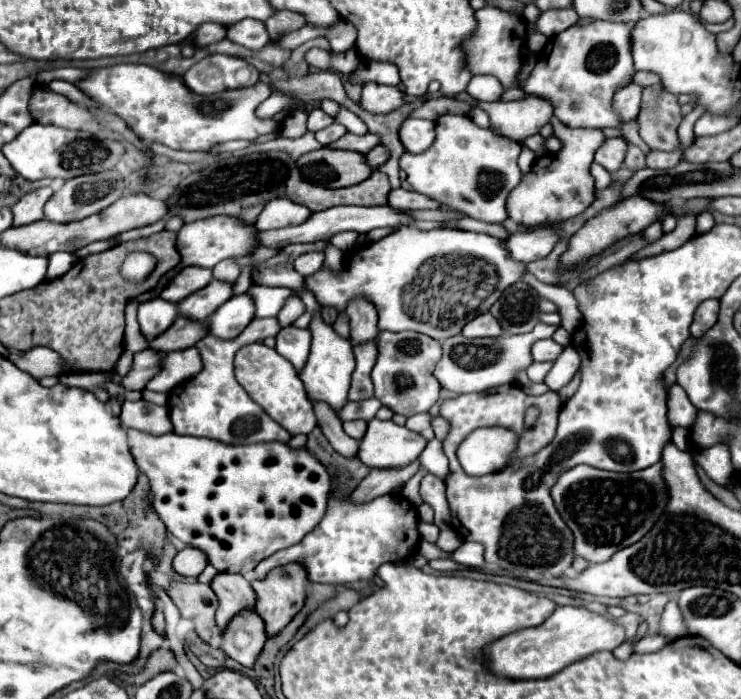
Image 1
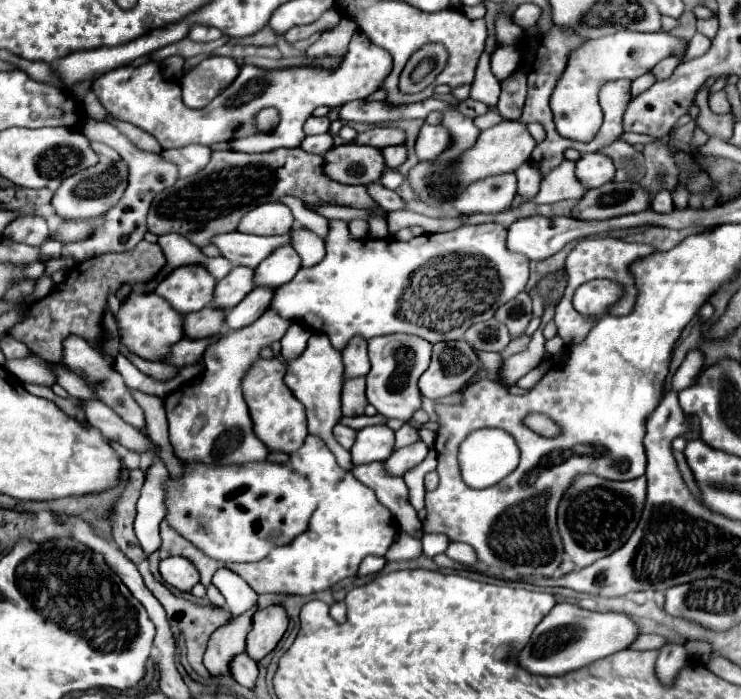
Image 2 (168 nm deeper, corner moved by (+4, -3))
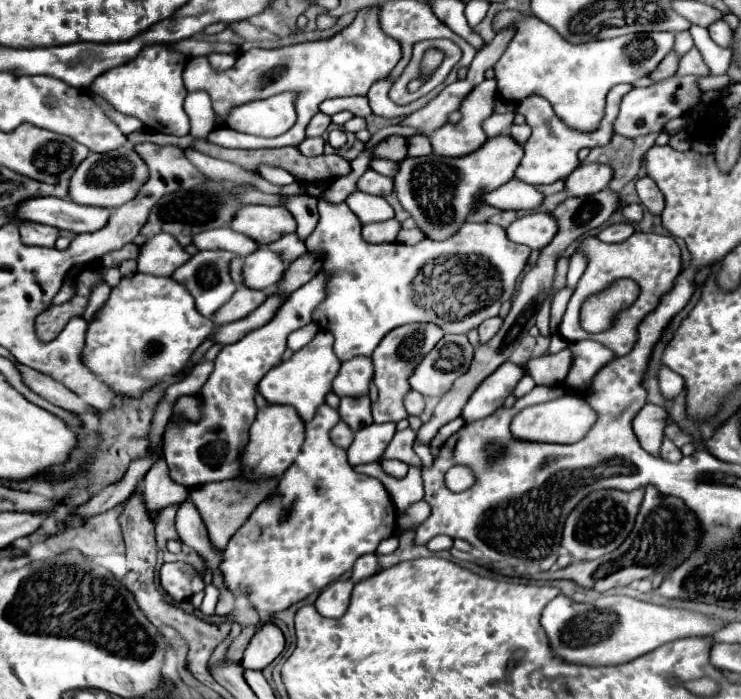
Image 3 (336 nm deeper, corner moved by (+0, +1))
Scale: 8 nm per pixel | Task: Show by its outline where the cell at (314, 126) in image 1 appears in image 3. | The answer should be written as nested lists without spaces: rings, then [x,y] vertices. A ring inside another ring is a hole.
[[[318,113],[318,115],[314,115],[312,121],[308,123],[308,127],[306,127],[306,135],[308,135],[308,137],[324,135],[326,129],[328,129],[328,125],[330,125],[330,117],[324,115],[324,113]]]

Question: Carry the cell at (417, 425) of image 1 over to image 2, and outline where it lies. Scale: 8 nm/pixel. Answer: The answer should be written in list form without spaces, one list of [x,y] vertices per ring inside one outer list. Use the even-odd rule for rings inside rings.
[[[404,423],[398,433],[396,433],[396,443],[394,443],[394,449],[400,449],[404,445],[412,445],[412,441],[418,441],[418,429],[416,427],[410,427],[408,423]]]

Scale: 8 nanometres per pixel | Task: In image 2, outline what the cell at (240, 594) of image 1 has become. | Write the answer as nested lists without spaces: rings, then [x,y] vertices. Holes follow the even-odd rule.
[[[256,607],[252,611],[246,611],[244,615],[232,619],[228,625],[224,625],[224,629],[216,629],[216,633],[210,637],[210,643],[208,643],[208,649],[204,653],[204,667],[208,669],[210,675],[228,675],[230,673],[230,661],[240,655],[244,651],[244,645],[246,645],[246,635],[250,631],[250,623],[252,623],[252,615],[254,615]]]

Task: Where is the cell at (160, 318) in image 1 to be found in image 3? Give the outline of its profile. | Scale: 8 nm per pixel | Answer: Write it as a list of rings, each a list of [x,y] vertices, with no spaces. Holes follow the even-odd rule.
[[[136,273],[132,277],[124,277],[120,285],[112,289],[110,299],[90,323],[86,333],[84,363],[120,395],[140,397],[144,389],[150,389],[166,377],[180,373],[188,365],[192,351],[204,341],[204,337],[212,333],[212,329],[214,323],[196,311],[192,295],[188,289],[184,289],[184,285],[176,283],[170,277]]]

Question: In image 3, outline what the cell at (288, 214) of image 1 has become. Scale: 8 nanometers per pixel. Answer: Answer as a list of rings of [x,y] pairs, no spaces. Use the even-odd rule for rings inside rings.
[[[244,205],[230,227],[238,233],[244,233],[258,241],[260,245],[268,245],[278,241],[280,237],[296,231],[296,221],[292,213],[284,207],[268,207],[268,205]]]

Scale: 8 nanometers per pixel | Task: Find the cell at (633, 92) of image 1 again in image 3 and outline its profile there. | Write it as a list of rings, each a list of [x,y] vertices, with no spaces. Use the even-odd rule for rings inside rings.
[[[670,51],[664,59],[662,59],[662,63],[648,75],[652,81],[662,81],[662,79],[668,79],[668,77],[672,77],[674,73],[676,73],[676,69],[678,69],[678,55],[674,53],[674,51]]]

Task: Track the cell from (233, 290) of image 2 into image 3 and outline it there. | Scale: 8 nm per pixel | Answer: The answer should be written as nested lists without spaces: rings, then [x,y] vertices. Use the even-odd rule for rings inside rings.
[[[260,247],[256,253],[244,259],[244,281],[242,285],[248,289],[270,289],[282,277],[286,265],[280,255],[270,251],[268,247]]]

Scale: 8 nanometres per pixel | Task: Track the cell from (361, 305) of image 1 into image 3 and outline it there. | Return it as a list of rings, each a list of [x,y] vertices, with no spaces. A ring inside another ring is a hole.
[[[354,357],[352,361],[344,361],[332,389],[338,397],[356,397],[366,395],[372,379],[372,361],[370,357]]]

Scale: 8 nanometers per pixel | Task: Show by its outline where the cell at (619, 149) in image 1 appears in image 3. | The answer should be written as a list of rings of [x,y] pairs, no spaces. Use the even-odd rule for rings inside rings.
[[[580,165],[574,169],[566,179],[566,189],[574,197],[592,195],[608,187],[608,181],[612,179],[612,169],[608,165]]]

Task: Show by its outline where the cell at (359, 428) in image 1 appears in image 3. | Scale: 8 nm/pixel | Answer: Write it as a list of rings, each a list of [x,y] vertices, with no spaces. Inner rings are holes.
[[[338,421],[336,427],[330,431],[330,437],[332,437],[332,443],[336,443],[342,449],[348,449],[348,445],[352,445],[354,431],[344,421]]]

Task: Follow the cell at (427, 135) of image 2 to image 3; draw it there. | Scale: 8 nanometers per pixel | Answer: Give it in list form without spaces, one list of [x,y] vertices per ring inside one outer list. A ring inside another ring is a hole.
[[[494,77],[484,79],[476,89],[472,89],[472,92],[461,103],[460,112],[462,117],[460,121],[456,125],[446,123],[430,135],[432,153],[442,155],[442,157],[460,157],[464,153],[476,151],[486,141],[486,133],[482,131],[482,121],[492,115],[492,107],[494,107],[496,97],[498,95],[496,95],[496,79]]]

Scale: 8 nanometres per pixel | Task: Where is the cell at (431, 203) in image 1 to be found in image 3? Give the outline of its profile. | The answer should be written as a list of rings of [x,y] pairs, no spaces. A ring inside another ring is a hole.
[[[368,169],[368,171],[358,179],[358,189],[364,191],[364,193],[370,193],[370,195],[386,197],[386,195],[390,195],[392,189],[394,189],[394,179],[384,177],[384,175],[376,173],[374,169]]]

